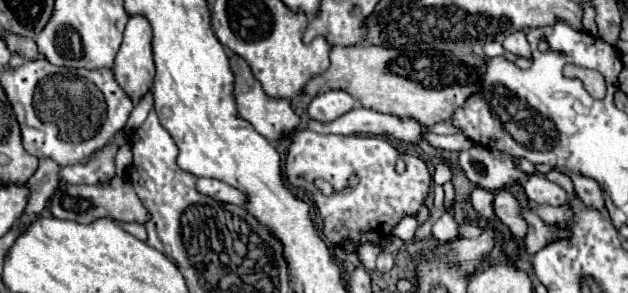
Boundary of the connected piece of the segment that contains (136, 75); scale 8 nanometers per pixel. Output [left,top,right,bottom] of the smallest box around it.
[114,16,156,102]

